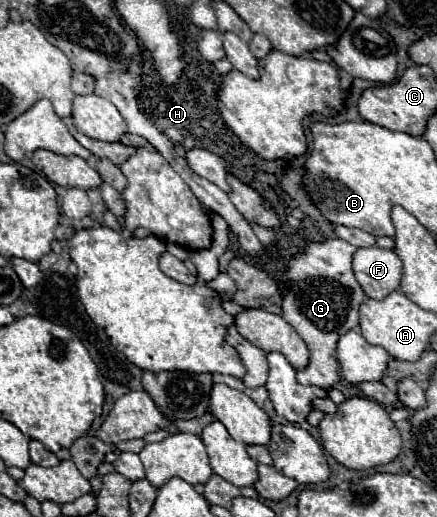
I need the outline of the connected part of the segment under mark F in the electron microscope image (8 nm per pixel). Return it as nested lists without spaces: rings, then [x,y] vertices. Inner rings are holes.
[[[378,246],[360,248],[354,254],[354,276],[360,282],[364,294],[374,300],[382,300],[400,286],[402,260],[394,250]]]

